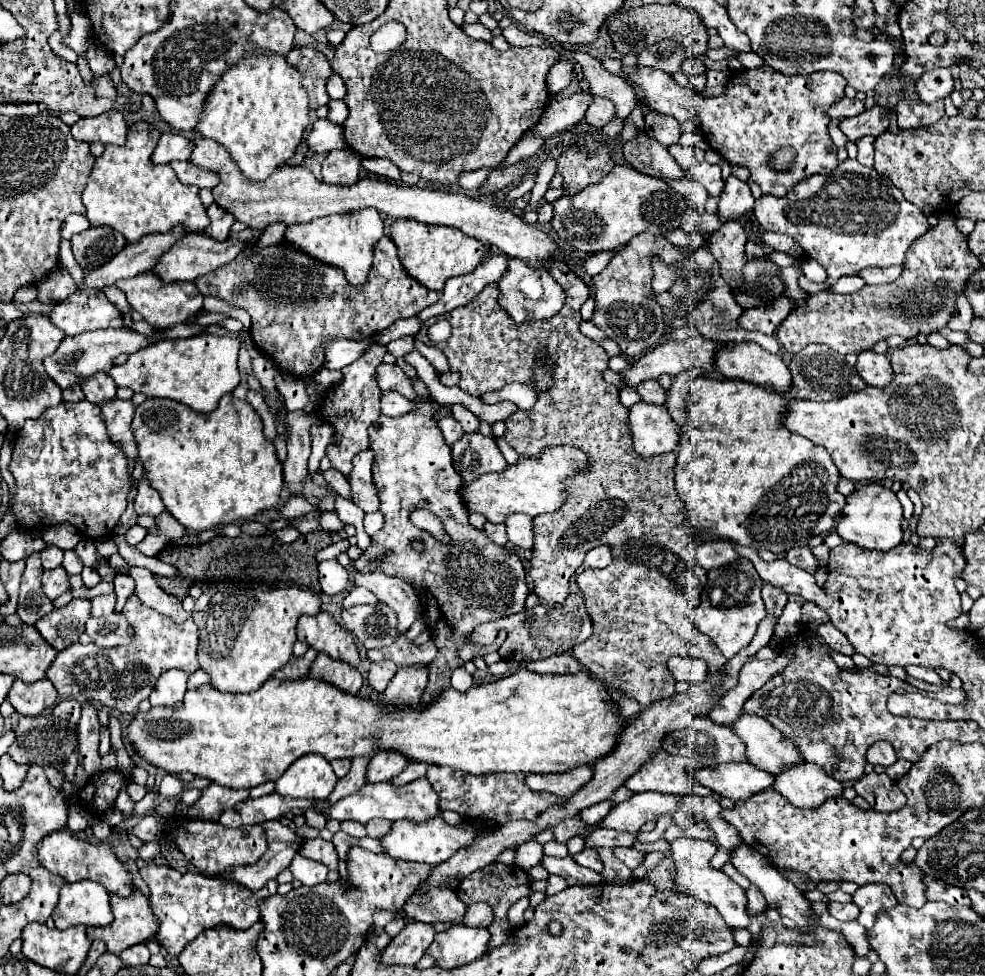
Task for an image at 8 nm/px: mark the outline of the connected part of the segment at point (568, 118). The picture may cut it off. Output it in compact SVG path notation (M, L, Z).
M582 91L582 93L572 95L570 99L548 103L542 119L538 121L538 125L534 125L528 131L528 135L540 137L540 139L548 139L550 135L558 133L560 129L574 125L578 119L584 117L590 101L592 101L592 93L590 91Z

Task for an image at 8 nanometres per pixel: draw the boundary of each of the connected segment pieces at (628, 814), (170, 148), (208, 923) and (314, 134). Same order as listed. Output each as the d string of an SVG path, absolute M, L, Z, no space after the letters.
M634 793L628 801L614 805L610 813L604 817L602 827L630 831L636 833L648 821L656 821L662 815L674 815L678 811L678 799L682 795L666 795L666 793Z
M162 133L158 147L154 149L154 163L170 163L174 159L188 159L194 151L194 141L178 133Z
M144 865L140 869L142 879L150 887L150 905L156 917L160 917L160 929L156 941L170 953L180 955L184 947L194 941L204 929L214 929L218 925L230 929L248 929L260 919L256 901L266 899L276 893L278 881L268 881L260 891L248 891L232 879L210 879L198 873L180 873L170 865Z
M318 119L312 125L312 131L306 137L306 145L310 151L316 153L328 153L332 149L348 149L344 141L344 131L340 125L330 123L328 119Z

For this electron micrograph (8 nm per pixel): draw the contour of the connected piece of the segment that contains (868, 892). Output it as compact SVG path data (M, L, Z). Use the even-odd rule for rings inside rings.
M886 885L858 887L856 893L852 895L852 901L860 907L860 915L858 915L856 921L860 925L864 925L866 929L870 929L874 925L878 911L884 911L884 909L898 905L896 897L890 893L890 887L886 887Z

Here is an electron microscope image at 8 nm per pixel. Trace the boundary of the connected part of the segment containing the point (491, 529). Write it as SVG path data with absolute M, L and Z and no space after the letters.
M486 523L484 525L484 531L486 531L486 535L488 535L488 539L492 541L492 543L496 543L496 545L506 545L506 529L504 529L504 525L492 525L492 523Z

